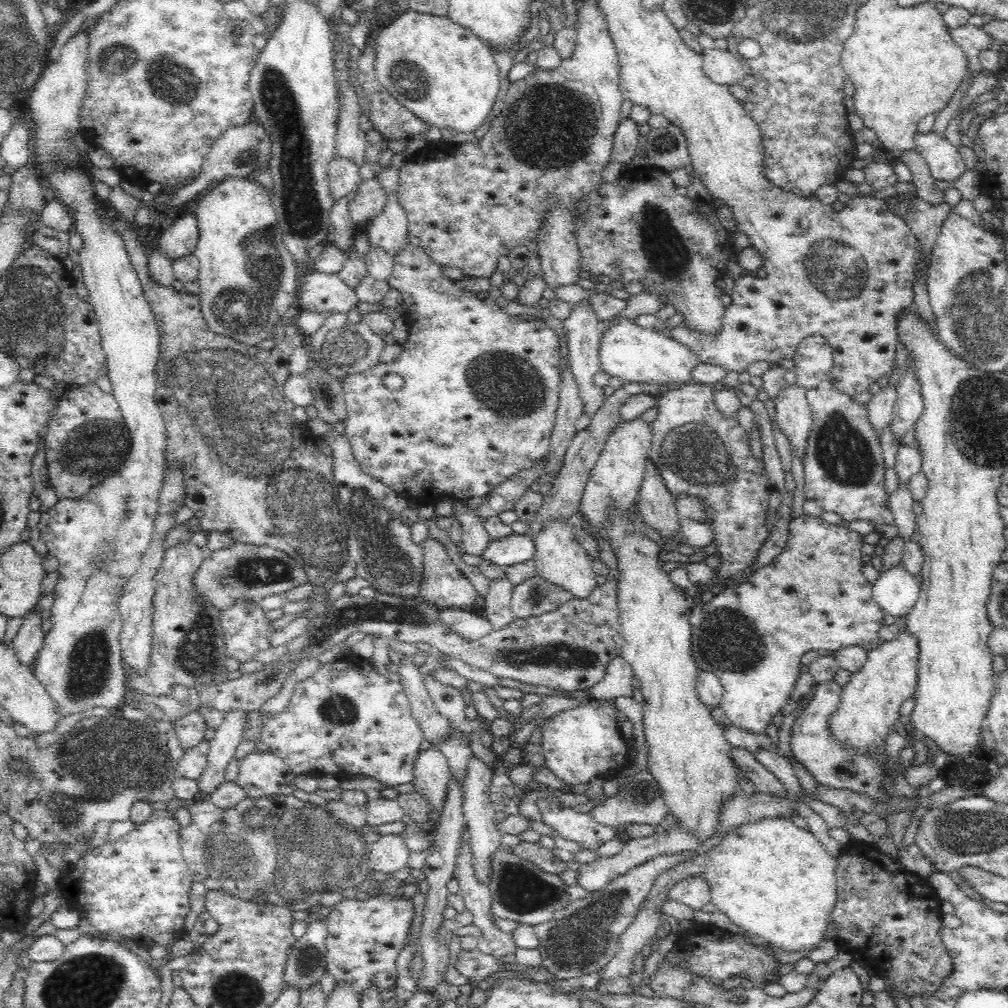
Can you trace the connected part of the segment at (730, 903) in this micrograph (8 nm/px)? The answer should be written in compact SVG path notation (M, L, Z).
M777 817L763 818L760 821L736 827L736 830L726 836L719 846L712 848L707 854L683 861L662 872L656 878L638 914L621 934L616 955L599 971L600 980L594 986L594 990L598 991L600 997L602 995L625 995L630 992L630 974L634 971L634 959L654 937L656 929L661 926L661 917L664 914L661 912L661 908L668 900L670 889L687 877L702 877L708 881L708 885L712 889L711 903L716 910L726 914L731 923L736 924L738 928L756 933L760 939L766 940L774 947L780 947L786 952L812 951L830 935L828 915L837 903L836 859L830 856L825 846L810 831L798 828L790 820Z

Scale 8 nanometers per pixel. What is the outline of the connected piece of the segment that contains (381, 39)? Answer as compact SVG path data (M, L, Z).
M409 10L375 34L375 70L380 84L426 125L471 134L490 116L500 72L493 50L449 17Z

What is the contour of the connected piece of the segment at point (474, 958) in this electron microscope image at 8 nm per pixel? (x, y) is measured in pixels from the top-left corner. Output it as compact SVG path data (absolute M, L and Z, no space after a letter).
M479 950L461 951L457 968L462 976L470 980L470 984L483 986L486 976L500 970L496 957L484 955Z

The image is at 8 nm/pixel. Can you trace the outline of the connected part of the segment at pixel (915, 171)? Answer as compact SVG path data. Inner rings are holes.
M914 150L900 154L900 161L912 172L912 184L916 185L917 197L930 204L943 202L942 191L934 187L935 178L931 175L926 161Z

